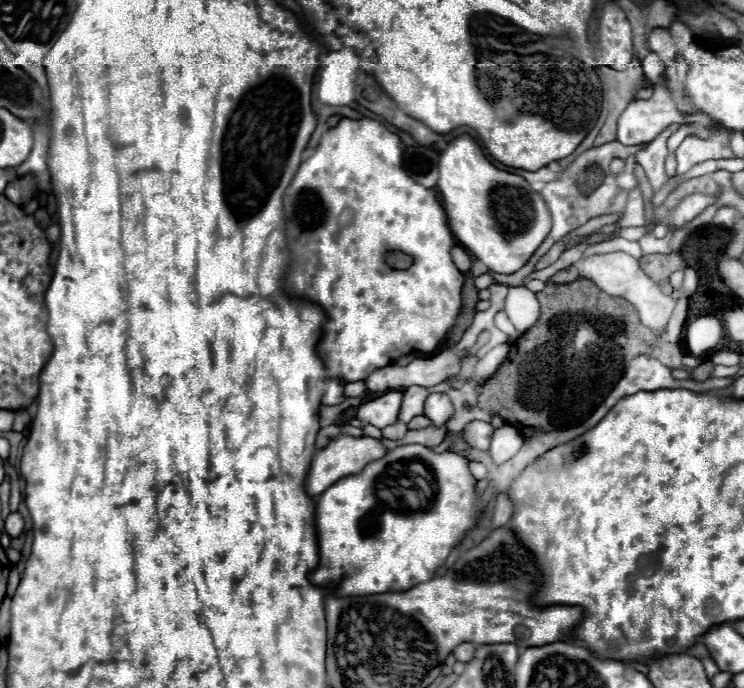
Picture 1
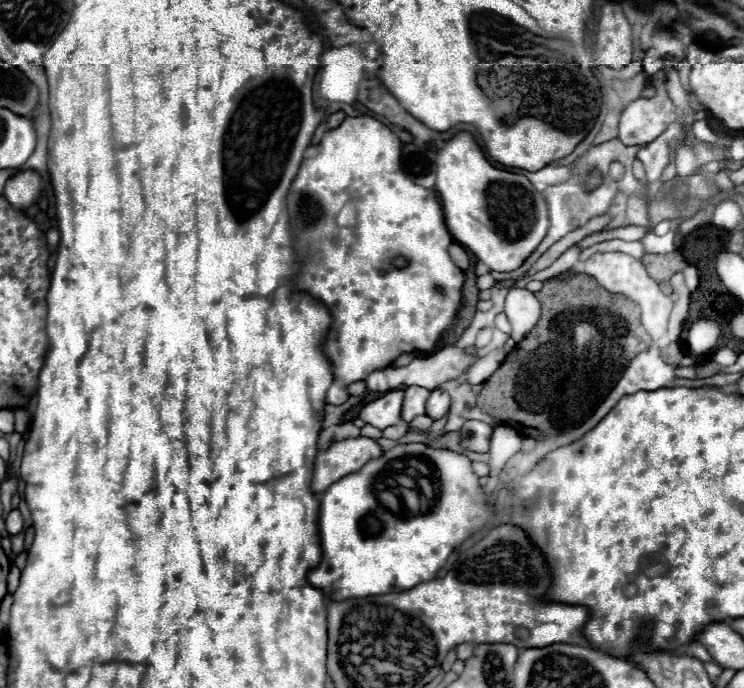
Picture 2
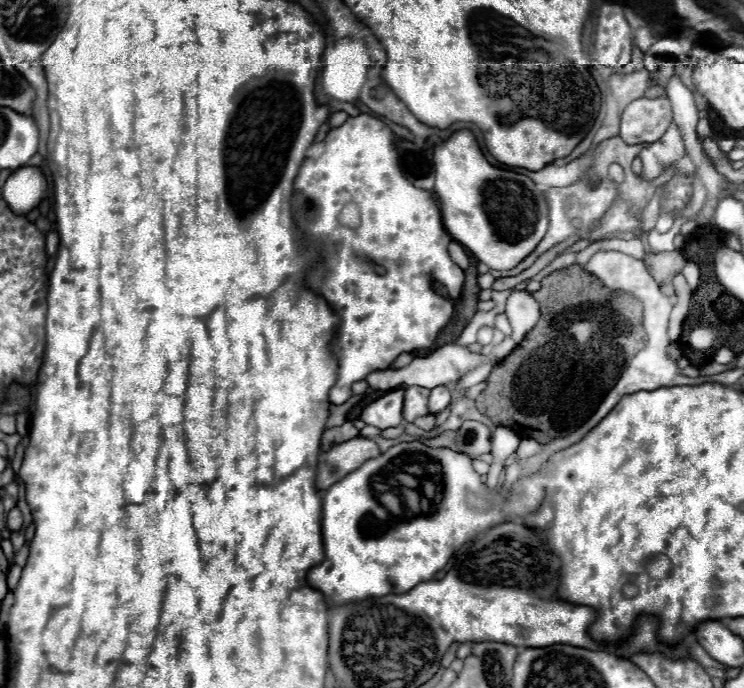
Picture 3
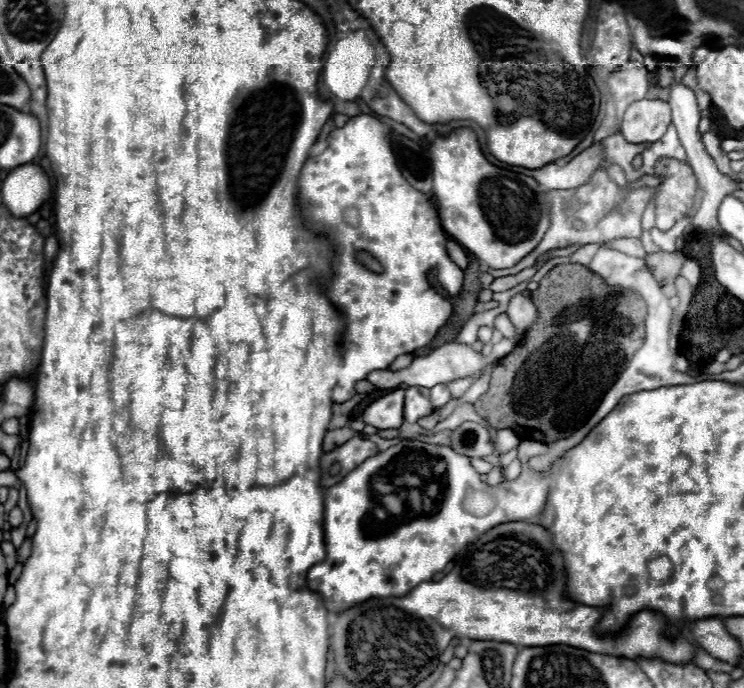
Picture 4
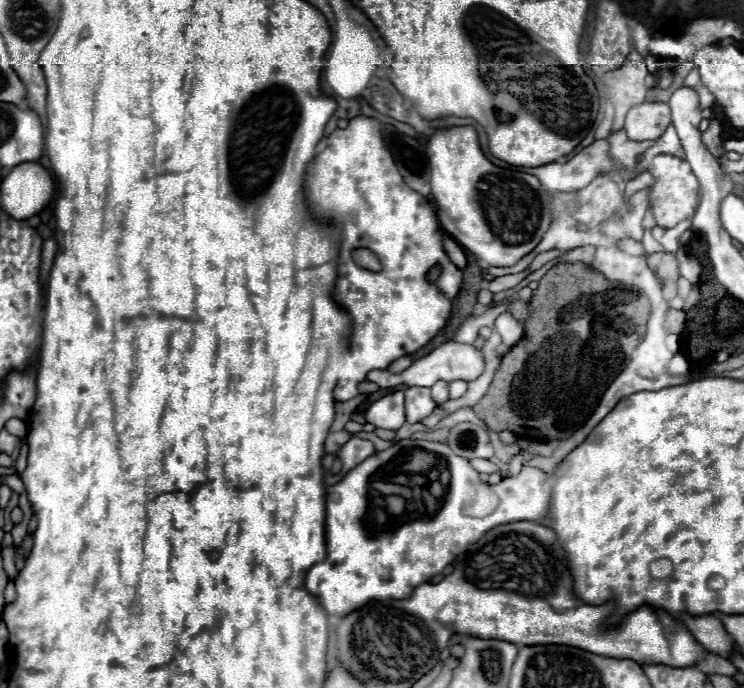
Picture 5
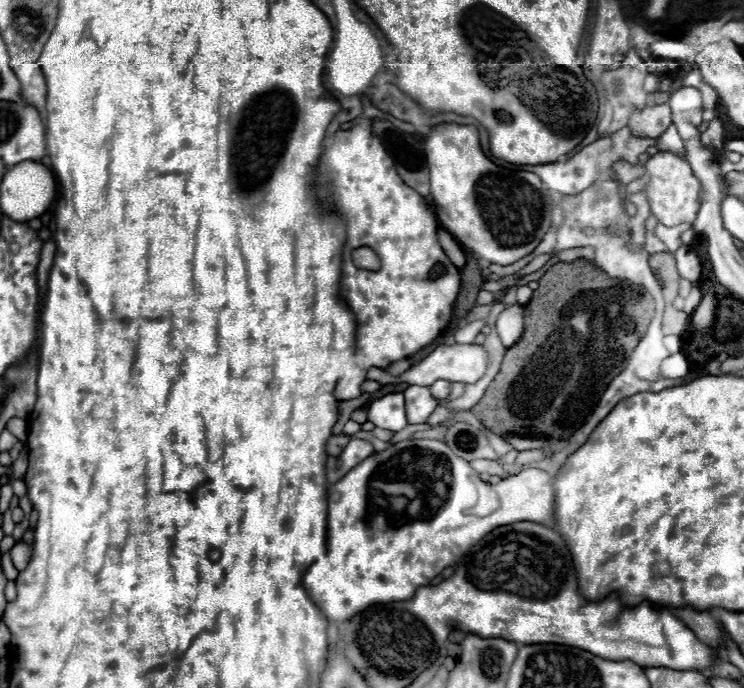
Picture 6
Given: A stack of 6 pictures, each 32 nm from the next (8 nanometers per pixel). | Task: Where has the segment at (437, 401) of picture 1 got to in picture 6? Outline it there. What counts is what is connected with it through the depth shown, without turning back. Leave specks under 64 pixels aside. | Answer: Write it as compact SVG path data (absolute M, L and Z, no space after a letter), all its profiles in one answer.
M438 380L436 384L432 384L432 396L436 400L448 400L448 394L450 394L450 382L446 380Z

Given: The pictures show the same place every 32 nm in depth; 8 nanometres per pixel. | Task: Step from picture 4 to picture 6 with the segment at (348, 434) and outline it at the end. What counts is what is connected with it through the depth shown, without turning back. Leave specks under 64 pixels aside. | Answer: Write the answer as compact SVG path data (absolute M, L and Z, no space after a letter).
M344 432L342 434L332 434L326 442L326 452L330 456L338 456L342 452L342 448L348 444L348 440L350 440L350 436L346 436Z

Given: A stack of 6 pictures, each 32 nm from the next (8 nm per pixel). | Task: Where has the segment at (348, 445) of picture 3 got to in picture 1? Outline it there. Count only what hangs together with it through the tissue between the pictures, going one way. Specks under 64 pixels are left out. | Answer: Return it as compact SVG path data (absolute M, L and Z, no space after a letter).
M340 434L340 436L332 438L322 450L318 450L312 456L308 478L304 482L308 496L312 496L312 498L320 496L326 488L330 488L332 484L336 484L340 478L346 478L346 476L352 476L352 474L360 474L366 464L370 464L374 460L380 460L386 454L388 454L388 450L376 438L368 438L368 436L354 438L354 436L348 436L348 434Z

